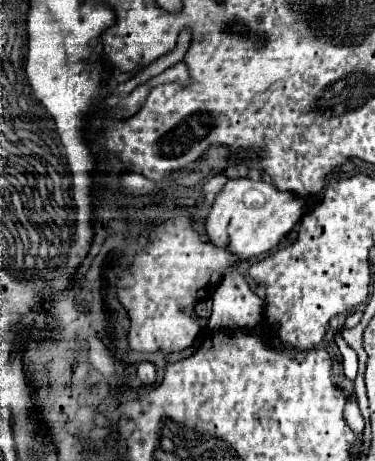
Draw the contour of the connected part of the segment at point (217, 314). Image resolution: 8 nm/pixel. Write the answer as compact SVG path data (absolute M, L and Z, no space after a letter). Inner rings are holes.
M231 271L223 277L212 295L212 313L209 317L211 331L223 329L253 329L263 311L263 301L249 289L245 277L239 271Z

